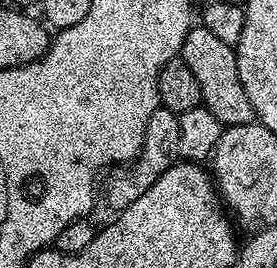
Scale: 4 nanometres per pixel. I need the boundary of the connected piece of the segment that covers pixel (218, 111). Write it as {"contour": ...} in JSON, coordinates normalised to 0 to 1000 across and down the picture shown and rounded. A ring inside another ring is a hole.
{"contour":[[[726,93],[690,97],[679,138],[664,138],[650,213],[693,257],[722,313],[729,396],[794,451],[805,478],[852,466],[895,466],[921,455],[924,433],[910,407],[910,377],[895,377],[895,347],[881,347],[881,317],[866,317],[866,257],[859,254],[859,198],[834,164],[794,153],[769,123]]]}

